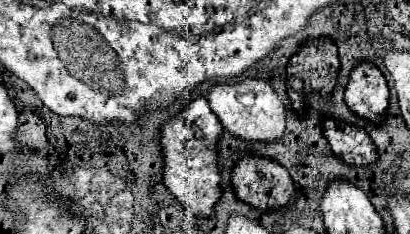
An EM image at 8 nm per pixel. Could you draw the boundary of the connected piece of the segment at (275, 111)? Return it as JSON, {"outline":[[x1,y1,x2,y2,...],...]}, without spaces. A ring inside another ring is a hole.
{"outline":[[248,77,242,79,238,83,214,83,208,89,206,95,210,109,216,113,216,117,220,119,220,123,224,125,224,129,228,129,232,135,242,137,242,139,252,139,252,141,272,141,282,137,284,133,284,121,286,121,286,107,284,103,278,99,278,95,274,93,274,89,270,87,270,83,266,79,258,79,258,77],[240,91,252,91,256,93,256,101,250,107,244,107,238,99,236,93]]}

